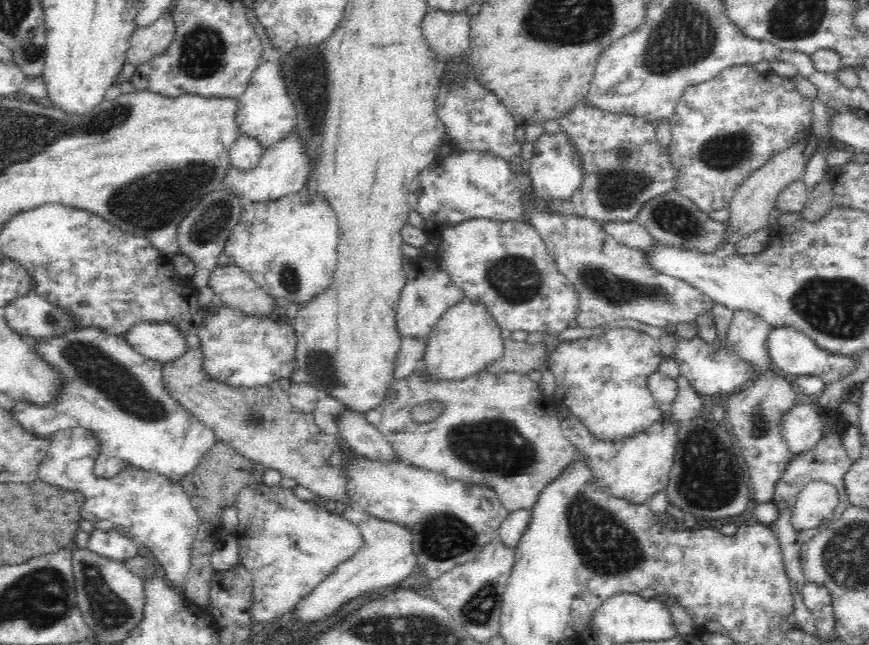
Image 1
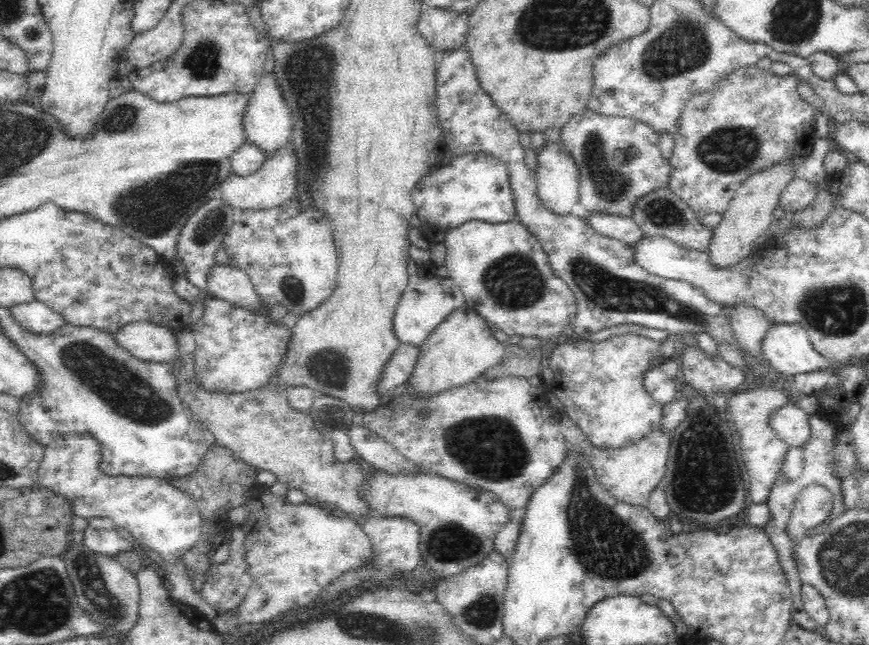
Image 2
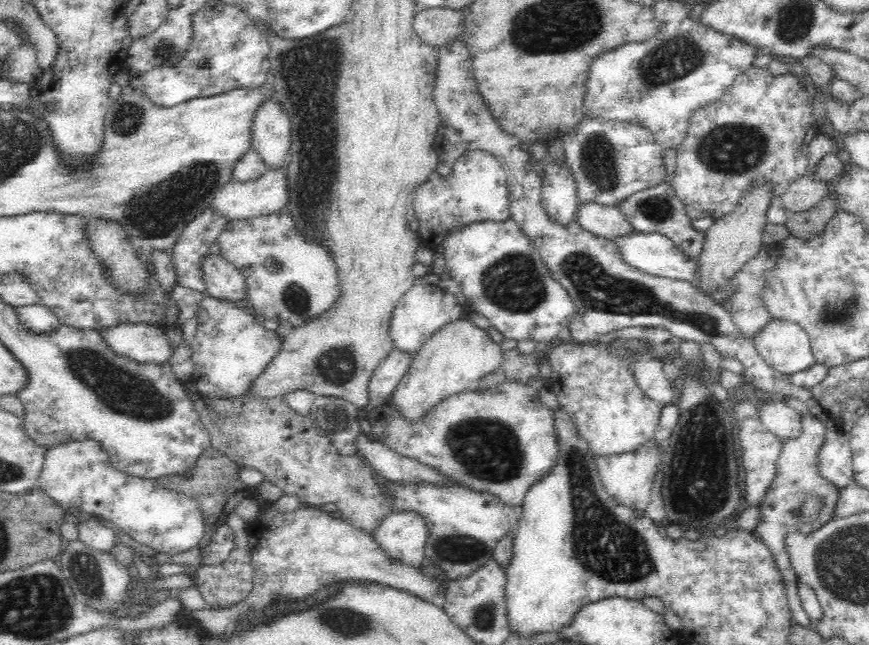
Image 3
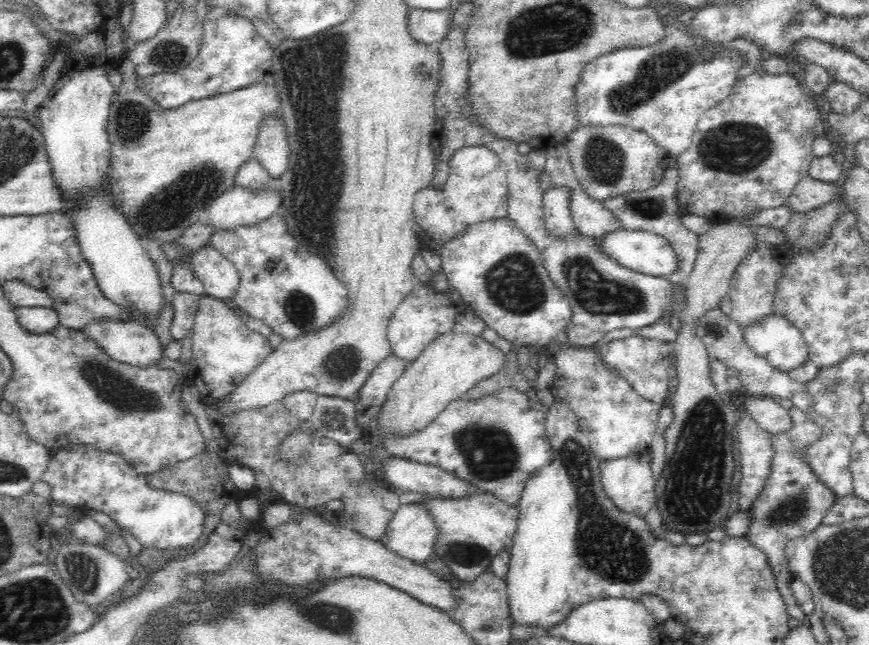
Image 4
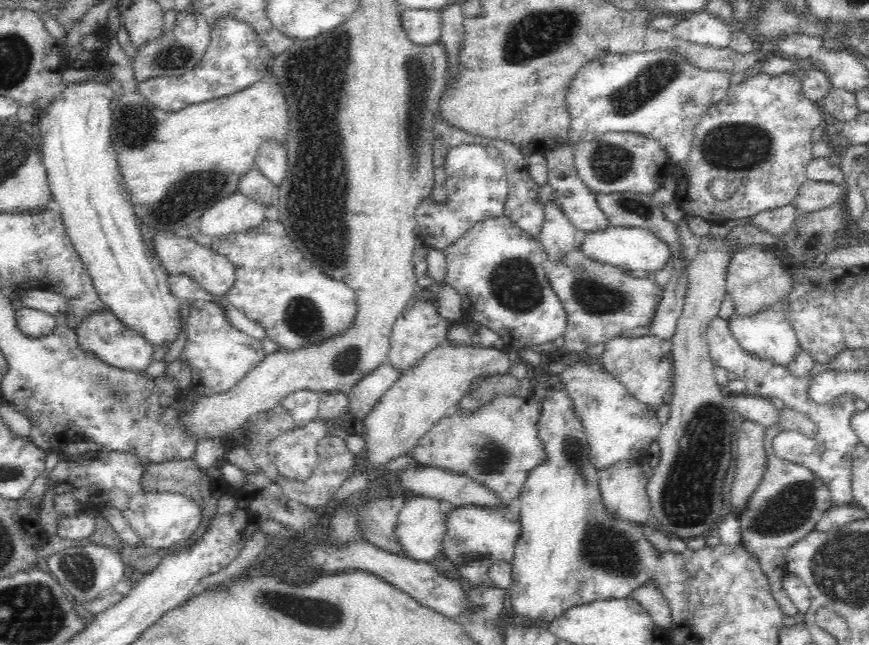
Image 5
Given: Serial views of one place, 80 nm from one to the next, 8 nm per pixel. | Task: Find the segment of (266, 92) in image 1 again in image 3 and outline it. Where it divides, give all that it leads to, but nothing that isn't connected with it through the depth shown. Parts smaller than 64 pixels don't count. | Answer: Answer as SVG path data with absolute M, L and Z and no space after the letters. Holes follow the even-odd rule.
M270 92L260 106L256 108L250 124L250 147L257 151L257 154L264 160L266 166L281 165L286 161L286 148L290 146L290 118L284 106L275 100L275 94Z

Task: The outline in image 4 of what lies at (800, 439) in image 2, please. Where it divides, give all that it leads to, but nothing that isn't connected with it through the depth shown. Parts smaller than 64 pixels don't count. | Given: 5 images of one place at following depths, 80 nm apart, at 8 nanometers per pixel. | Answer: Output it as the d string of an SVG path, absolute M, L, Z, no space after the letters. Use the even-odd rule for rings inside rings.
M752 397L750 400L742 402L742 406L750 411L758 426L770 434L780 434L780 432L792 430L790 409L783 408L775 398Z

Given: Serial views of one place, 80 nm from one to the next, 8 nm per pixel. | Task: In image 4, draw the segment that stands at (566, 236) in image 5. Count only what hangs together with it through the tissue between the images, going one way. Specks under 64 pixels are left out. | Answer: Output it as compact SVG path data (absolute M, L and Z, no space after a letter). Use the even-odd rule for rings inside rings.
M552 182L552 186L544 190L542 208L545 226L550 233L567 235L574 232L570 198L572 191L566 185Z

